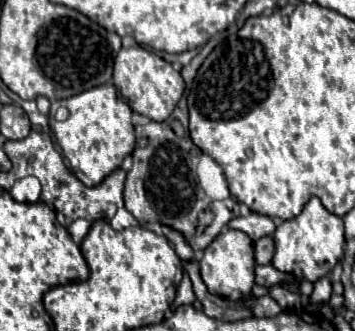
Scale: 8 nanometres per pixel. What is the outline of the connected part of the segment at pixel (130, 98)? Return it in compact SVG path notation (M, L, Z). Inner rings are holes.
M139 45L121 49L119 55L115 57L113 85L117 87L119 95L127 101L127 105L135 113L147 115L153 121L165 121L177 107L177 101L181 99L183 89L185 89L185 81L183 81L181 73L175 71L171 63L167 63L159 55L147 51Z

